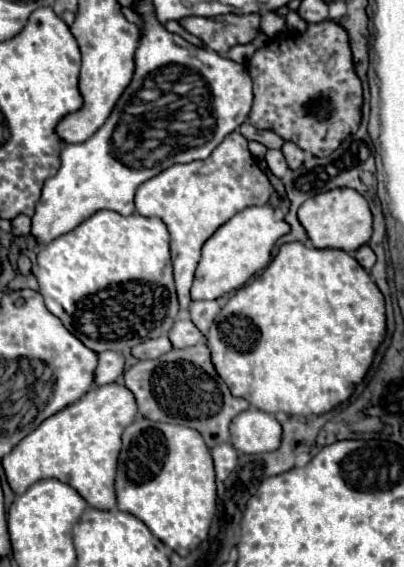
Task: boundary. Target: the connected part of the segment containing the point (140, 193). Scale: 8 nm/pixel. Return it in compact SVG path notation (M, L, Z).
M237 131L229 133L207 159L173 165L161 175L155 175L153 179L145 181L137 189L137 213L143 217L157 217L169 229L173 277L181 309L187 309L191 303L189 289L193 285L195 269L201 259L203 243L235 213L251 205L265 205L271 193L273 187L267 175L259 169L253 155L249 153L247 139Z

